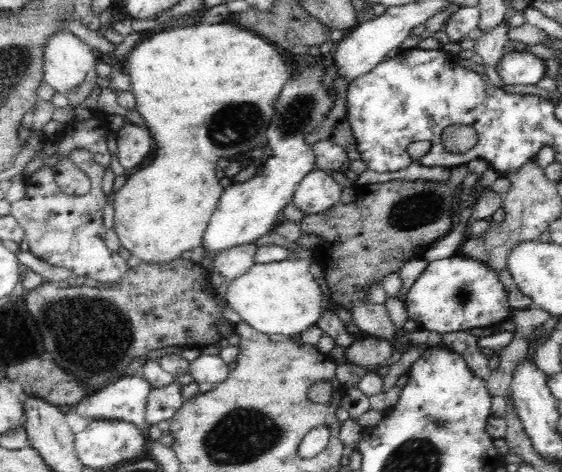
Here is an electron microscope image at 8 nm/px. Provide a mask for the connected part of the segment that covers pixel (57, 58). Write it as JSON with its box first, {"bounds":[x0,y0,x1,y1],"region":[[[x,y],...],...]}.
{"bounds":[42,29,96,96],"region":[[[59,29],[46,38],[42,49],[43,79],[57,93],[66,96],[79,87],[96,63],[93,48],[79,41],[73,32]]]}

